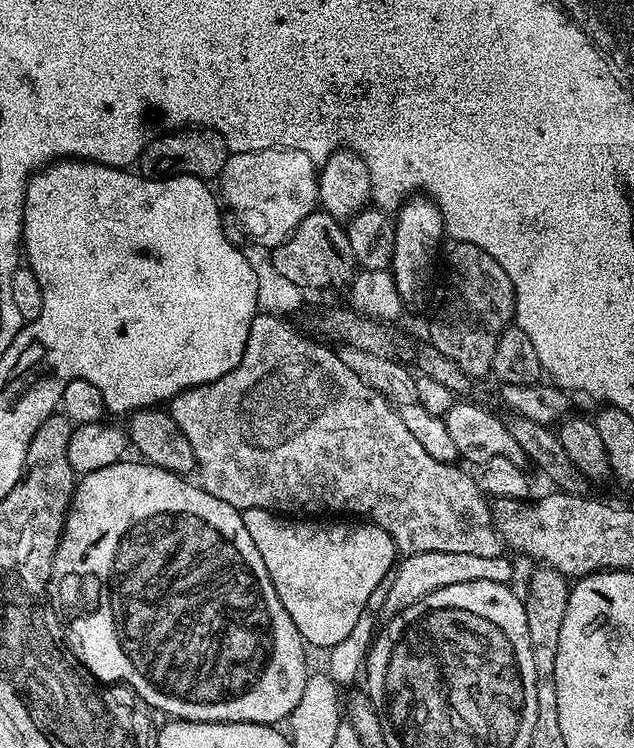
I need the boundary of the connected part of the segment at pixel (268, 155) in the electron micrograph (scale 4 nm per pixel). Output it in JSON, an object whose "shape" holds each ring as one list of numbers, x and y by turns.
{"shape":[[274,147,257,152,236,152,229,155,226,166,220,172,218,192,230,212,240,220,245,233,251,239,253,236,260,240,261,246,266,250,273,250,291,238,292,232,311,212,317,211,320,185,317,165,312,164,315,164,313,157,293,148]]}

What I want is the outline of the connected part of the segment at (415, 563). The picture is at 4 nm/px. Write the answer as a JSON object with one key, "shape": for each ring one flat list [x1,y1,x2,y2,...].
{"shape":[[430,550,429,552,413,552,405,555,395,565,386,584,386,598,382,603,379,615,384,618,396,616,406,606,414,606,426,594,442,586,458,586,458,582,498,582,508,584,512,576,512,564,501,554,494,558,481,558,479,554,446,554,446,550]]}

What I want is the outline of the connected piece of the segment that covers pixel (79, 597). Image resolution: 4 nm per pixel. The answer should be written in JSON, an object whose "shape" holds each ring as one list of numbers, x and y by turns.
{"shape":[[122,458,117,464,102,466,102,470,86,472,79,477,52,559,50,580,54,585,54,596,60,599,62,612,64,607,66,628,78,645,78,655,97,681,121,680,145,700,149,709,164,710,169,717,177,720,200,720,204,724,217,724,234,722,237,716,252,716,252,712,244,712,244,704,240,704,240,712,236,712,232,696,236,696,236,692,244,692,244,688,248,688,248,680,256,676,256,668,264,664,264,656,260,656,260,644,264,644,264,636,268,636,268,624,276,620,276,624,272,624,272,628,276,628,276,644,284,644,284,640,288,640,288,644,296,644,296,656,300,656,300,651,306,648,304,639,298,634,290,614,286,614,270,582,270,574,266,574,266,562,262,562,262,554,258,554,250,539,246,522,242,522,240,517,241,509,222,502,222,498,214,498,214,494,210,494,199,483,191,484,191,479,147,462,135,464,128,459]]}

